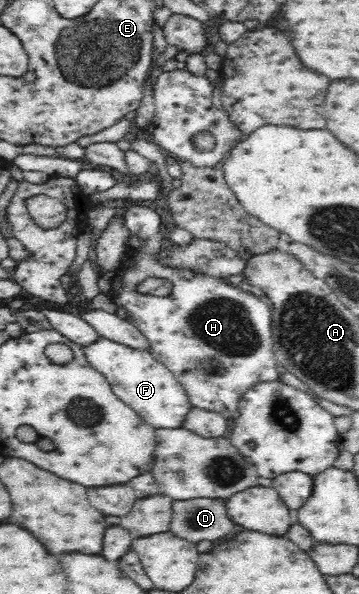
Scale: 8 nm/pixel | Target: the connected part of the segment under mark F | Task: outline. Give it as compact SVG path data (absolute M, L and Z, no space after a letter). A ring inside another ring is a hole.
M102 336L100 340L86 345L84 352L92 367L106 376L114 394L124 404L128 404L144 424L152 426L154 430L184 427L184 420L192 410L192 404L188 402L188 396L174 378L174 374L164 364L154 360L151 352L135 349Z

